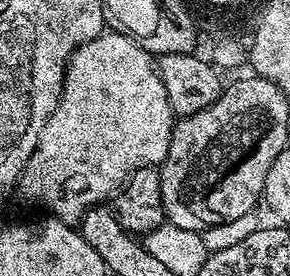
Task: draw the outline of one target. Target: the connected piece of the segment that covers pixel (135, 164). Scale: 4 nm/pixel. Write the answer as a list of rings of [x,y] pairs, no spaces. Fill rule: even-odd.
[[[106,31],[100,33],[95,39],[91,39],[87,44],[81,45],[73,53],[69,65],[65,69],[65,82],[61,88],[61,98],[55,107],[55,111],[51,115],[51,119],[47,119],[47,123],[43,127],[43,131],[39,135],[39,143],[35,147],[35,151],[31,155],[31,159],[27,163],[27,167],[21,172],[19,182],[19,190],[29,201],[34,201],[37,205],[42,205],[46,210],[46,214],[52,215],[58,221],[62,221],[64,225],[76,226],[80,222],[81,216],[87,210],[93,209],[96,205],[108,202],[128,181],[129,176],[143,167],[151,167],[152,165],[160,166],[165,160],[169,144],[171,143],[171,135],[173,134],[173,126],[175,124],[175,114],[171,103],[167,99],[167,91],[165,84],[161,78],[161,73],[157,70],[157,61],[143,47],[139,47],[133,42],[133,38],[125,36],[123,33],[116,31]]]

